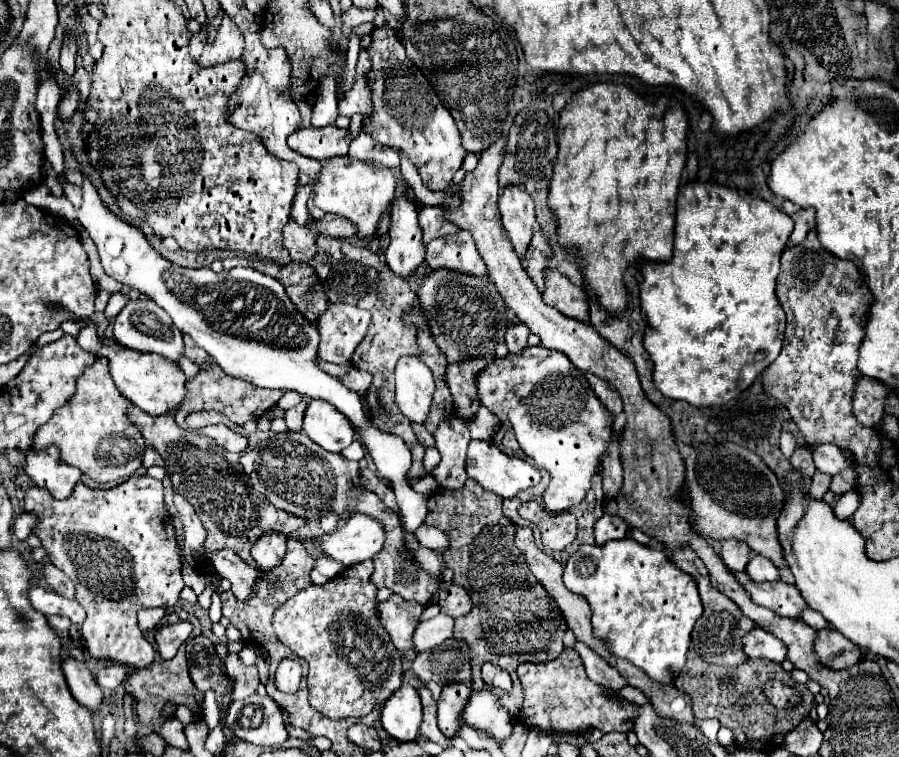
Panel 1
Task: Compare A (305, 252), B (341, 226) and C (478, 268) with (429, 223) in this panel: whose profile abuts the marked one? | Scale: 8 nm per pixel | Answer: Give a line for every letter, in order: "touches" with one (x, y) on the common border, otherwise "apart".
A: apart
B: apart
C: touches (443, 238)

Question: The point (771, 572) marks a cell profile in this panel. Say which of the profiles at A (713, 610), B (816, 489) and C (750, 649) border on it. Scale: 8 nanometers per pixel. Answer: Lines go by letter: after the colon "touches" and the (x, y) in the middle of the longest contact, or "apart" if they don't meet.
A: apart
B: apart
C: apart

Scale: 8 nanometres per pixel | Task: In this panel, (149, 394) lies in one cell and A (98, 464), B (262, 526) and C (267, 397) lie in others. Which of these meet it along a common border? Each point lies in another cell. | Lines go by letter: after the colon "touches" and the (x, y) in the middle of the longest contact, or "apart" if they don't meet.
A: touches (113, 380)
B: touches (152, 414)
C: touches (186, 395)

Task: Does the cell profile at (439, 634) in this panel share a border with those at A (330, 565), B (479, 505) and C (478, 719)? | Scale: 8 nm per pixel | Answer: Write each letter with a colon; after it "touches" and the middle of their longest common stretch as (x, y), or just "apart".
A: apart
B: touches (452, 628)
C: apart

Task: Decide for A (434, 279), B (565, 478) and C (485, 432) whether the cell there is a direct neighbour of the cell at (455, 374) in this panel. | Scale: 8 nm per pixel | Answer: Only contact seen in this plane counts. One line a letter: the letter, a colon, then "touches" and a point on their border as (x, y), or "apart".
A: touches (467, 359)
B: touches (476, 382)
C: touches (475, 415)

